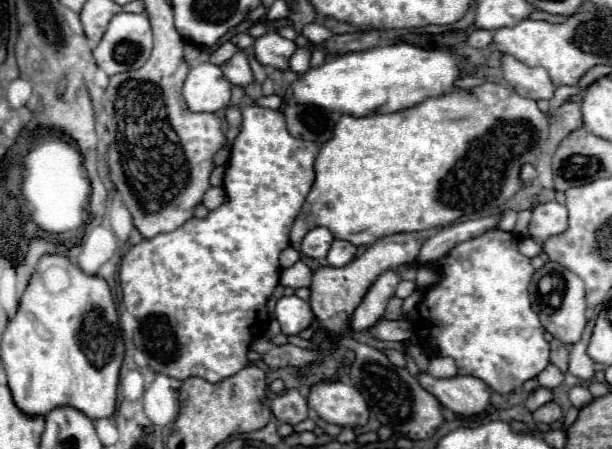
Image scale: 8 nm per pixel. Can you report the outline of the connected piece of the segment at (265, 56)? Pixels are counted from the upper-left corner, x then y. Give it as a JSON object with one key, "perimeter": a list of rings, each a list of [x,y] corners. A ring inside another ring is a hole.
{"perimeter":[[[275,30],[263,34],[261,38],[255,40],[255,58],[257,58],[257,62],[261,62],[265,66],[279,68],[279,70],[289,68],[289,58],[293,56],[295,50],[297,50],[295,42],[279,36]]]}

